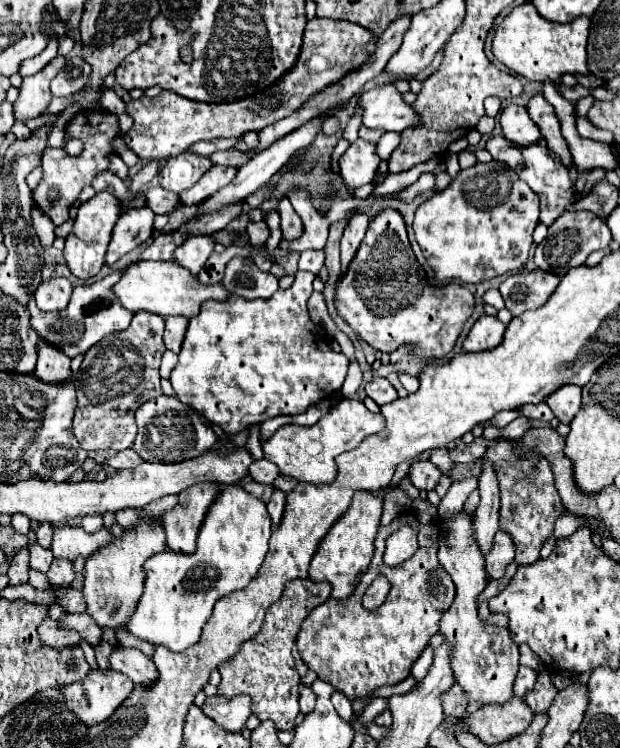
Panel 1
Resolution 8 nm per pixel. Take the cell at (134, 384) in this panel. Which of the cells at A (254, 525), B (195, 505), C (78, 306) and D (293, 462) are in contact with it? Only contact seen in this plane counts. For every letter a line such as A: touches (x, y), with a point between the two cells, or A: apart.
A: apart
B: apart
C: touches (111, 333)
D: apart

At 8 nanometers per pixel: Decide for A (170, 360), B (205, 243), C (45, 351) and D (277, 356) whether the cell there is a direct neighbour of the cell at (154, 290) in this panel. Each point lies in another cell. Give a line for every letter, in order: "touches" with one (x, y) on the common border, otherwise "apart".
A: apart
B: touches (186, 268)
C: apart
D: touches (208, 300)

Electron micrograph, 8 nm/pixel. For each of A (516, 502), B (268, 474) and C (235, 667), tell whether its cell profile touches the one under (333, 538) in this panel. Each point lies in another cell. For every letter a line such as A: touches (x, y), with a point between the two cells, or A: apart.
A: apart
B: apart
C: touches (320, 582)

